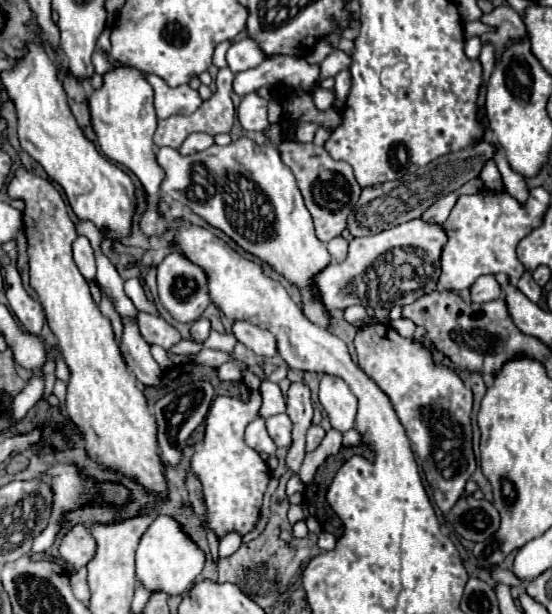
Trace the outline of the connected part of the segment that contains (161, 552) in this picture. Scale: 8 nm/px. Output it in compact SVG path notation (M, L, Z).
M158 516L148 526L136 550L136 580L148 592L164 592L168 596L184 594L186 590L192 588L202 568L204 568L204 552L180 530L174 518Z

